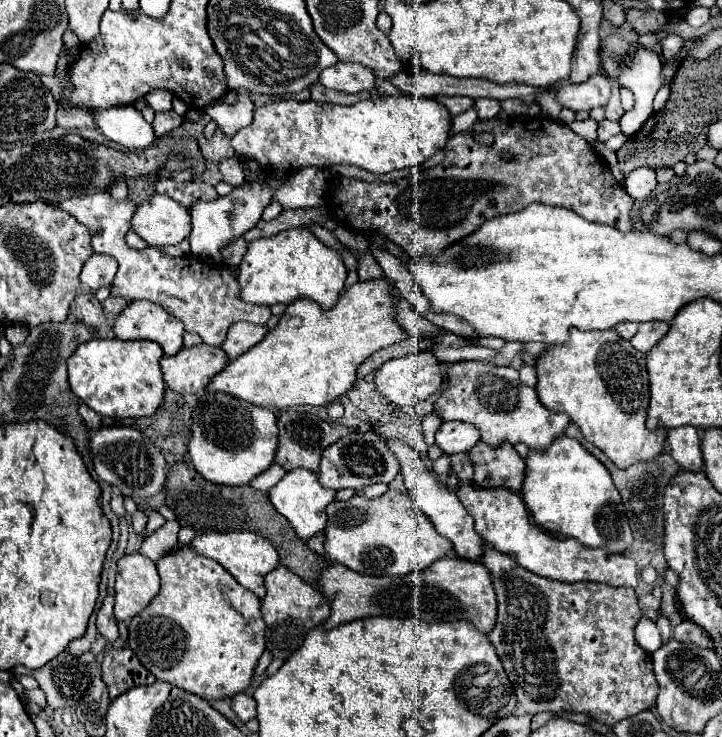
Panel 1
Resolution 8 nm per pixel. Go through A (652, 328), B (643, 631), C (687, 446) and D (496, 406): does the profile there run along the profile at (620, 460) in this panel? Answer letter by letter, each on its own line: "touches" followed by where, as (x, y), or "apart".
A: touches (636, 349)
B: apart
C: touches (666, 439)
D: touches (548, 407)

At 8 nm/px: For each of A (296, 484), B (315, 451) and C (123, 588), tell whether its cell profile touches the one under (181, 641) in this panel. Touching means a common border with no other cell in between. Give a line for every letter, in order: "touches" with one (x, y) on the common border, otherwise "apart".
A: apart
B: apart
C: touches (152, 597)

